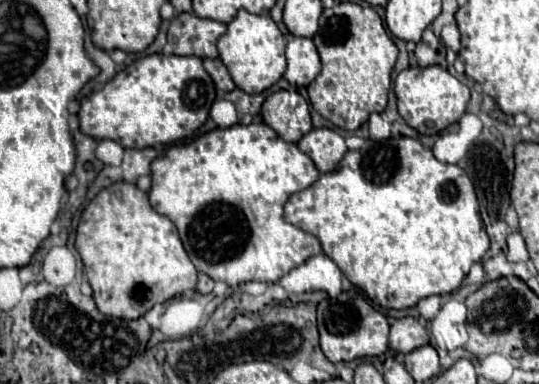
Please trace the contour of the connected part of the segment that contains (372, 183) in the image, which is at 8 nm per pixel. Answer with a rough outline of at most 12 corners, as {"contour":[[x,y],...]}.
{"contour":[[413,137],[367,139],[285,221],[381,310],[489,251],[475,187]]}

